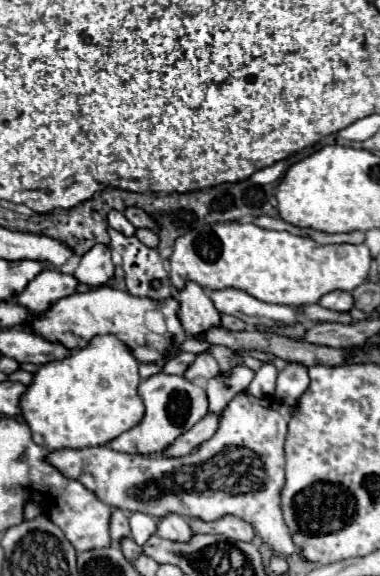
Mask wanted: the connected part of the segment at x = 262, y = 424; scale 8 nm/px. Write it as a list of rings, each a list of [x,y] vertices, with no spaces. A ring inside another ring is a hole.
[[[239,392],[225,408],[219,430],[197,452],[171,458],[161,454],[123,454],[109,446],[83,450],[55,450],[49,462],[63,476],[79,480],[111,508],[143,512],[153,518],[181,514],[213,522],[227,514],[249,522],[277,554],[297,556],[301,550],[291,542],[283,522],[281,490],[285,482],[285,438],[291,408],[275,398],[255,398]]]

